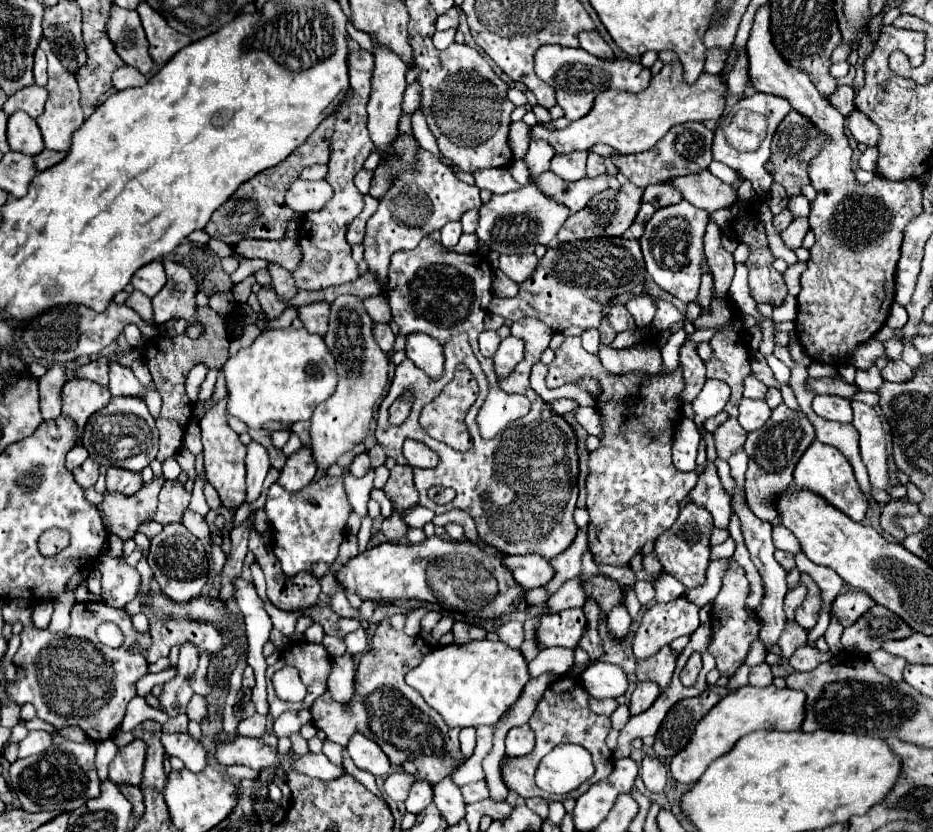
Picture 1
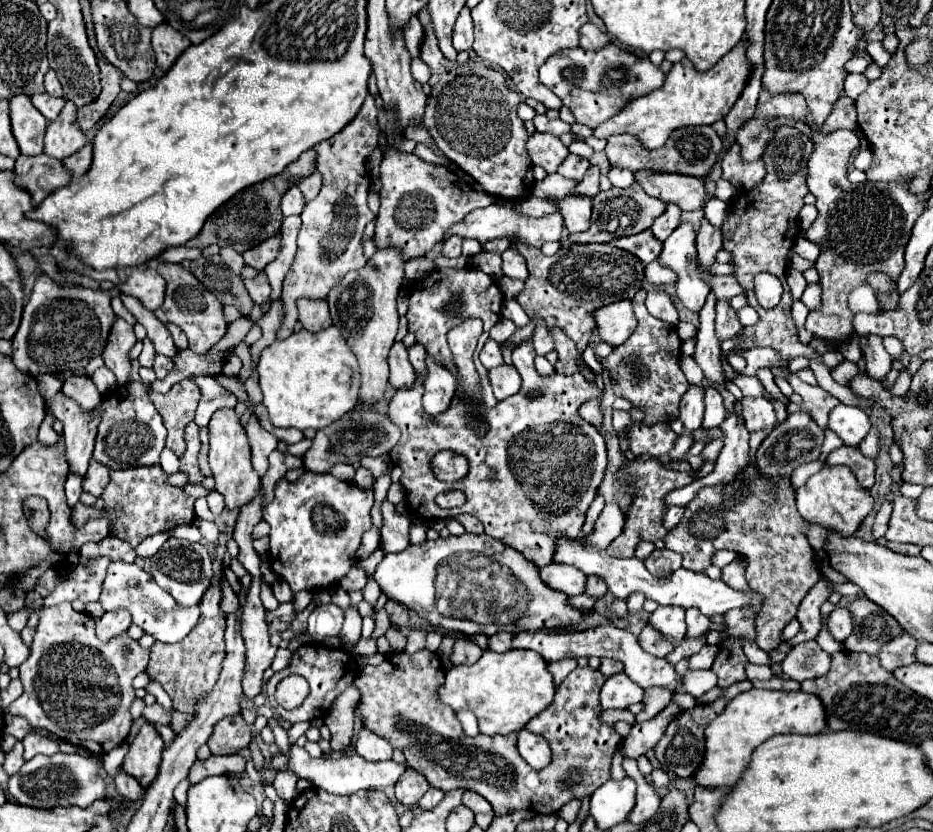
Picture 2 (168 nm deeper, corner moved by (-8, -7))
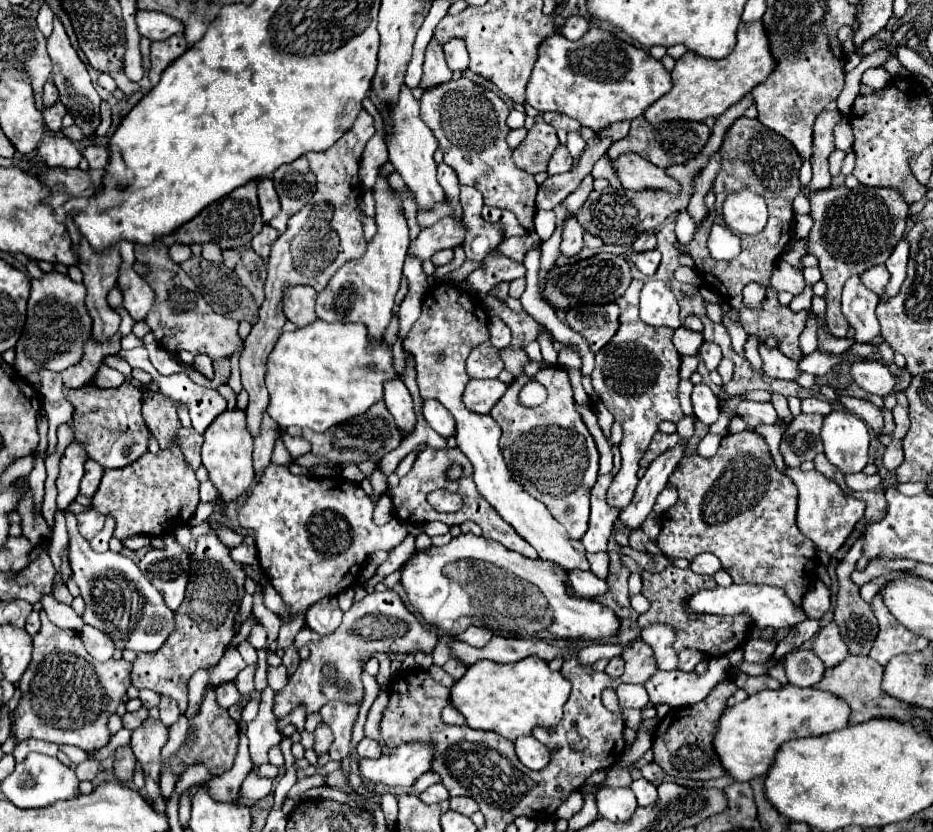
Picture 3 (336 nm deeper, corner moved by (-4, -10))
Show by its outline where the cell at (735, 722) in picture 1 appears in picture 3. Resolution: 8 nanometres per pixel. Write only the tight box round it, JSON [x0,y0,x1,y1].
[714,684,850,782]

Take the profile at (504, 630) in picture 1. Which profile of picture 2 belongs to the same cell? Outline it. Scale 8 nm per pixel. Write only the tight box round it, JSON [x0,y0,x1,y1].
[488,631,514,653]

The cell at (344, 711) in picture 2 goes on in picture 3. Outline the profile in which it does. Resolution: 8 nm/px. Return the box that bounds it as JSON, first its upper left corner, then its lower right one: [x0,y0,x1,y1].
[314,724,332,750]

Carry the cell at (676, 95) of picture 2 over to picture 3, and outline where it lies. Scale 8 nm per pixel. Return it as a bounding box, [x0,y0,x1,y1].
[644,20,776,124]

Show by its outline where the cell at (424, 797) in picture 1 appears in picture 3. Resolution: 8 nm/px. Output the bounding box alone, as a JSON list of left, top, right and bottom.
[420,784,450,804]

